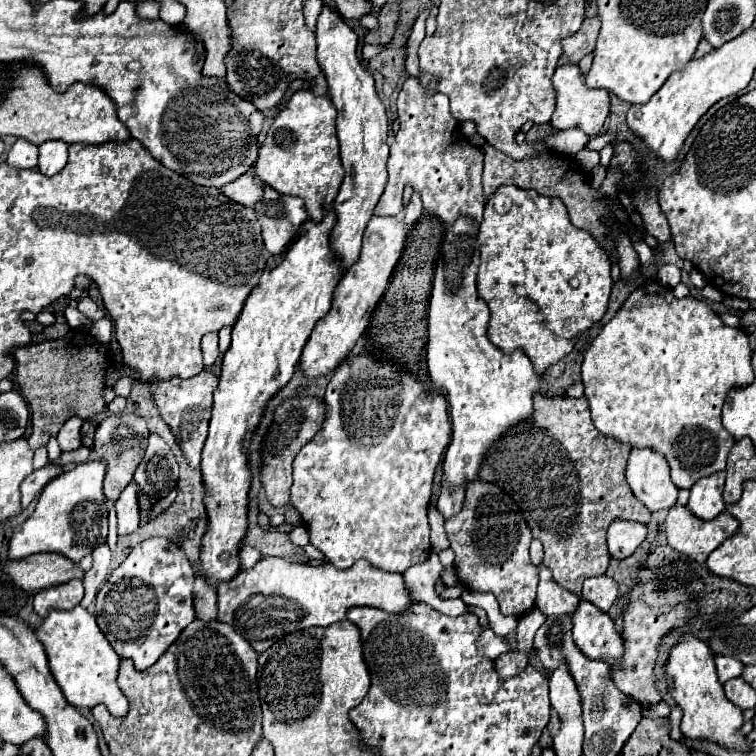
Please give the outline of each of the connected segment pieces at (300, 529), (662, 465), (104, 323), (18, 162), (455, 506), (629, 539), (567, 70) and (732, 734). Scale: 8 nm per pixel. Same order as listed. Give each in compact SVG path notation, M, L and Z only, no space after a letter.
M297 526L293 532L289 532L289 538L295 546L307 546L309 544L309 530L305 526Z
M633 448L627 462L627 482L637 500L651 512L667 510L677 502L679 488L669 478L667 460L649 452L649 448Z
M103 317L93 323L89 333L100 342L110 342L112 339L113 327L113 321L108 317Z
M19 138L9 150L7 164L13 168L35 168L37 166L37 146Z
M445 486L441 488L439 500L437 500L437 510L443 514L443 518L451 518L461 512L463 496L465 496L465 488L461 488L461 492L457 492L457 496L449 496L449 492L445 492Z
M613 520L609 524L607 530L607 546L609 546L609 554L613 558L627 558L631 556L637 546L645 540L647 528L641 522L633 522L633 520Z
M561 64L561 66L557 66L557 70L553 74L553 88L557 92L557 108L555 108L553 118L549 122L553 132L579 128L587 136L595 138L601 132L603 122L605 122L605 118L609 114L609 92L601 90L601 88L599 90L587 88L585 80L583 80L583 74L579 72L577 64Z
M683 634L673 644L669 652L669 660L665 664L665 676L669 680L669 694L675 698L677 706L683 710L681 720L681 734L687 738L703 738L727 748L749 750L745 736L739 736L737 730L743 724L741 710L725 698L723 686L717 680L713 654L709 652L707 644L693 634Z

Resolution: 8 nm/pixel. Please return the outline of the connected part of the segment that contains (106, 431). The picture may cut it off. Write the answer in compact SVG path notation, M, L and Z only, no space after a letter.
M119 414L119 416L109 416L103 422L99 422L95 430L95 454L107 462L107 474L105 474L105 484L103 484L103 494L107 500L115 502L125 484L131 482L133 472L137 464L141 462L141 456L145 454L145 440L149 436L147 424L141 416L135 414Z

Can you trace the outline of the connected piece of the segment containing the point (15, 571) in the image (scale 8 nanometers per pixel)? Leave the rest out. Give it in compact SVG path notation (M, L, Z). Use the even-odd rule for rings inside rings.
M33 554L25 560L5 562L1 568L5 568L5 572L13 576L13 582L27 592L57 586L73 578L81 580L85 576L85 570L79 564L69 562L69 558L61 554Z

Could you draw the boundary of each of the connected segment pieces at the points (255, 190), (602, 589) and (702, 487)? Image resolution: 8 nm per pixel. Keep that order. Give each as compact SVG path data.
M243 174L237 180L233 180L231 184L225 184L223 188L219 188L223 196L227 196L229 200L243 204L243 206L253 206L263 192L263 184L259 180L255 180L253 174Z
M609 576L587 578L583 584L583 598L595 604L599 610L607 612L617 598L617 582Z
M715 472L711 476L697 480L691 488L691 498L687 502L689 510L703 520L717 518L725 510L725 502L721 496L723 482L725 482L725 472Z

